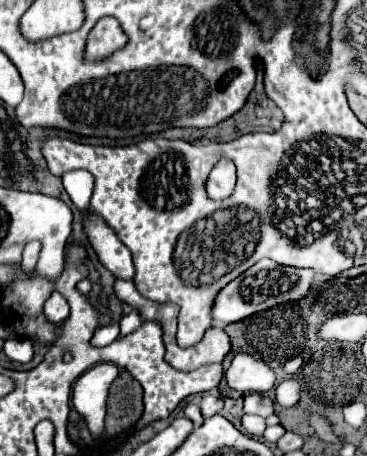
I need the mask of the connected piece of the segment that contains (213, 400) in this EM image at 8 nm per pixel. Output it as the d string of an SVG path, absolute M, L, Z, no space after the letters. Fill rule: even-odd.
M205 394L203 396L203 400L201 400L201 414L203 414L203 418L219 414L221 408L223 408L223 398L213 396L213 394Z

